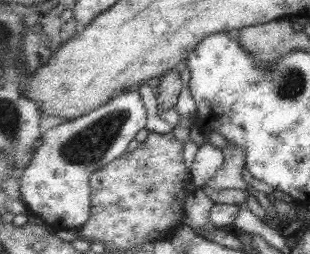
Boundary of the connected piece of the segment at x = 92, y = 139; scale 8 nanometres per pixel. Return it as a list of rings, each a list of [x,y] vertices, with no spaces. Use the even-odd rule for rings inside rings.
[[[127,90],[109,98],[97,109],[89,110],[77,118],[71,118],[60,125],[53,126],[40,134],[36,140],[35,150],[25,170],[19,176],[19,200],[31,210],[32,215],[38,216],[44,224],[53,230],[77,229],[89,216],[89,176],[105,164],[119,158],[135,134],[145,128],[145,108],[137,90]]]

